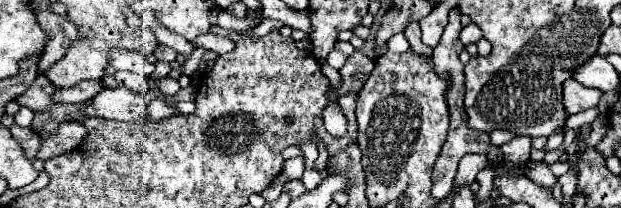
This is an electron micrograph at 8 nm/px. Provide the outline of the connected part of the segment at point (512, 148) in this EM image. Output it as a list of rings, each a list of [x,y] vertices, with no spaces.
[[[516,136],[512,142],[502,146],[502,154],[506,162],[514,162],[514,164],[526,164],[530,160],[530,138],[528,136]]]

